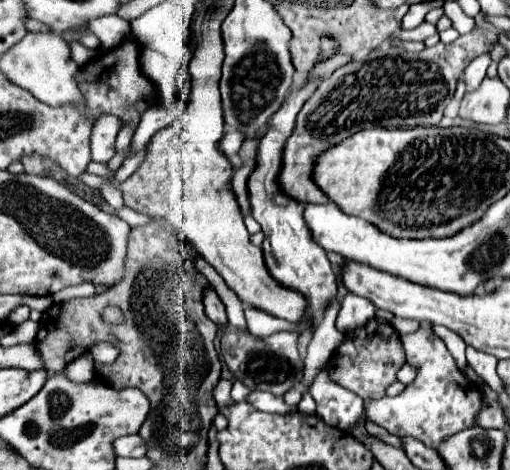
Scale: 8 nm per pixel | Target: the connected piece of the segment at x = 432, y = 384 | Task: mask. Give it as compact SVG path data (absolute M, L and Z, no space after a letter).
M420 327L418 331L404 335L402 345L406 351L406 363L418 369L416 379L398 397L370 401L370 407L366 407L366 415L368 421L383 427L392 435L416 437L424 445L436 449L444 439L474 425L474 417L482 405L482 397L478 389L468 383L462 371L458 371L444 341L432 329Z

